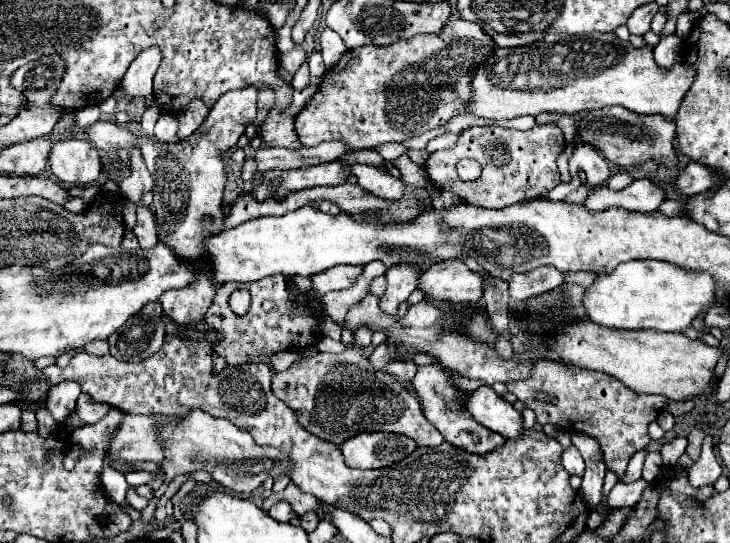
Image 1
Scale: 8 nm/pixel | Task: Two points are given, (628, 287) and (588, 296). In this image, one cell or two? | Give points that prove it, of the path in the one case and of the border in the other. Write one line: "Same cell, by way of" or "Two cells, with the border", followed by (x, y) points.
Same cell, by way of (608, 302)

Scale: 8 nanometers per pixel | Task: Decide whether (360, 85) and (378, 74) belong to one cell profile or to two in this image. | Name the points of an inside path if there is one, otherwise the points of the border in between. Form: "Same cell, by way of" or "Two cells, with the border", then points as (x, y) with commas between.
Same cell, by way of (369, 79)

